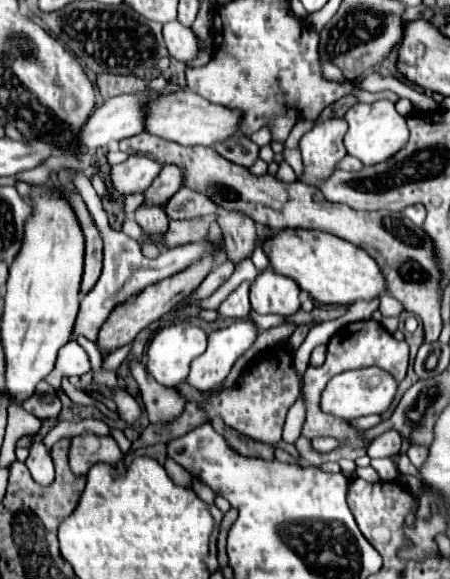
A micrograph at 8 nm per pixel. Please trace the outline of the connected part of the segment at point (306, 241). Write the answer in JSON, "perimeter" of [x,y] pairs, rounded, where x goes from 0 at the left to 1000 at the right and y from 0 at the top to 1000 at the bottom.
{"perimeter":[[[622,397],[618,411],[600,418],[600,456],[613,470],[658,484],[658,491],[680,501],[711,525],[760,525],[773,528],[796,518],[831,518],[858,508],[858,487],[836,449],[804,428],[711,397]]]}

